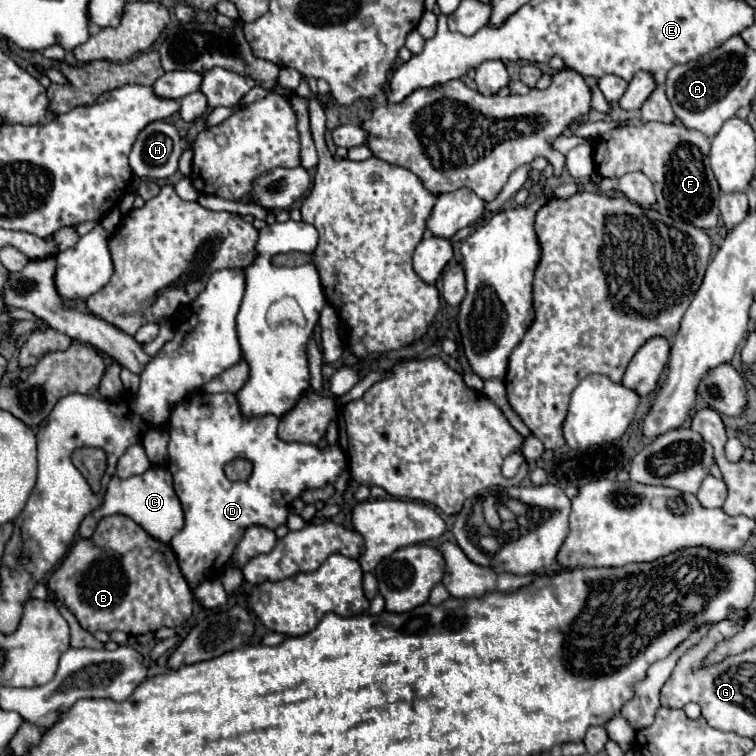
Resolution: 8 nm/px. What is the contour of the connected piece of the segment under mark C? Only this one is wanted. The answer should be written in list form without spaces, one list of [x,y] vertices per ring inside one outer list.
[[[152,466],[148,468],[148,472],[140,474],[140,476],[130,476],[126,480],[120,480],[118,476],[112,476],[104,502],[100,508],[96,508],[94,512],[90,512],[82,524],[80,524],[80,536],[82,538],[90,538],[98,526],[98,522],[104,516],[112,516],[112,514],[124,514],[130,516],[136,524],[140,524],[152,538],[168,544],[172,540],[172,536],[176,532],[180,532],[180,528],[184,526],[184,514],[182,514],[182,506],[180,500],[174,492],[172,486],[172,476],[168,472],[168,468],[164,466]]]

